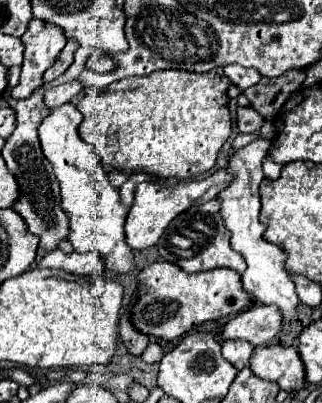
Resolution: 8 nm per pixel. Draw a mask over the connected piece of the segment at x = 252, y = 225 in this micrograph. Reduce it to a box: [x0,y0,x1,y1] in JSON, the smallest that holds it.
[218,139,300,321]

